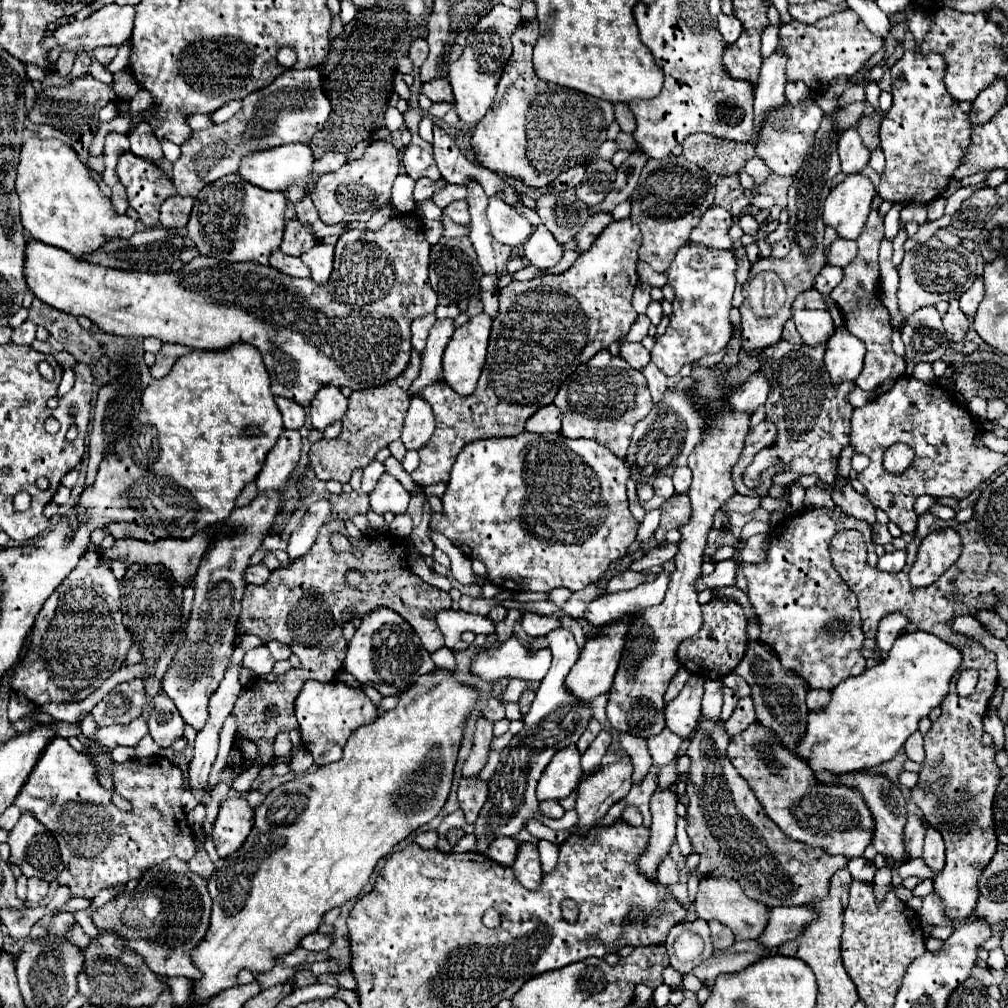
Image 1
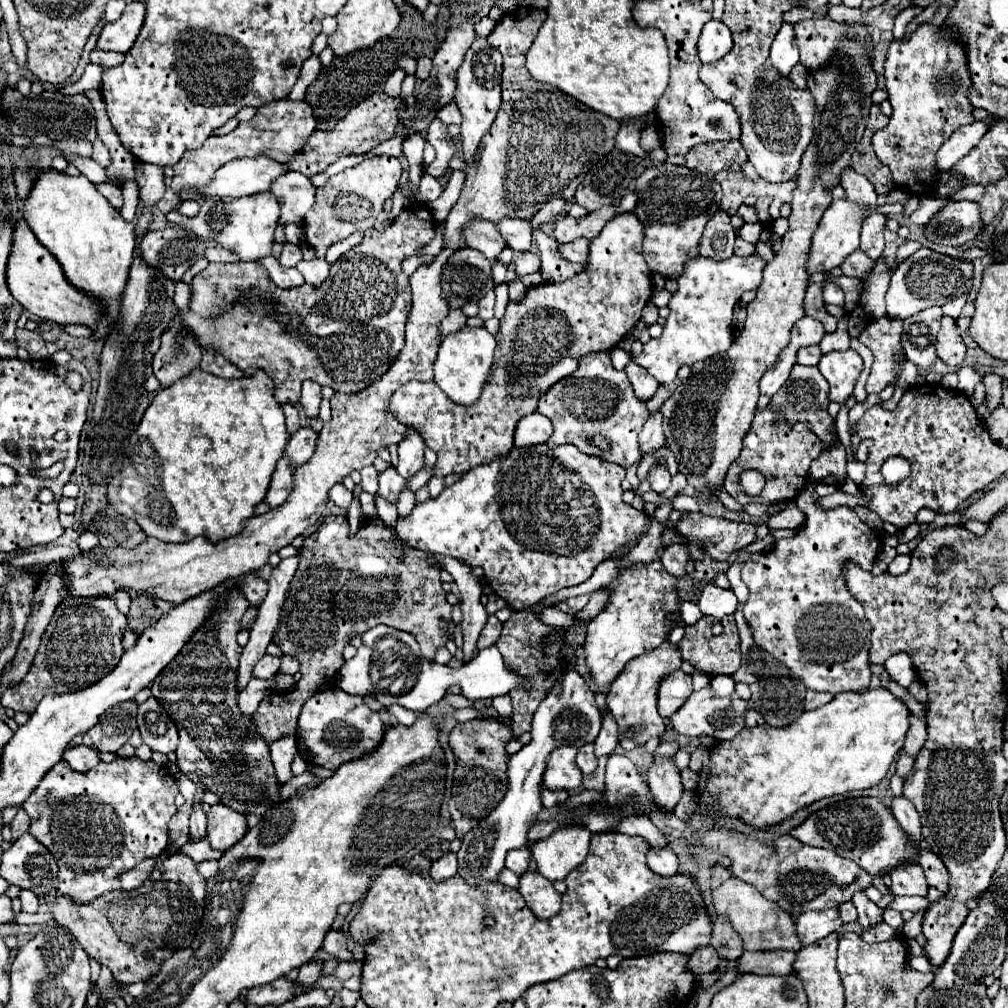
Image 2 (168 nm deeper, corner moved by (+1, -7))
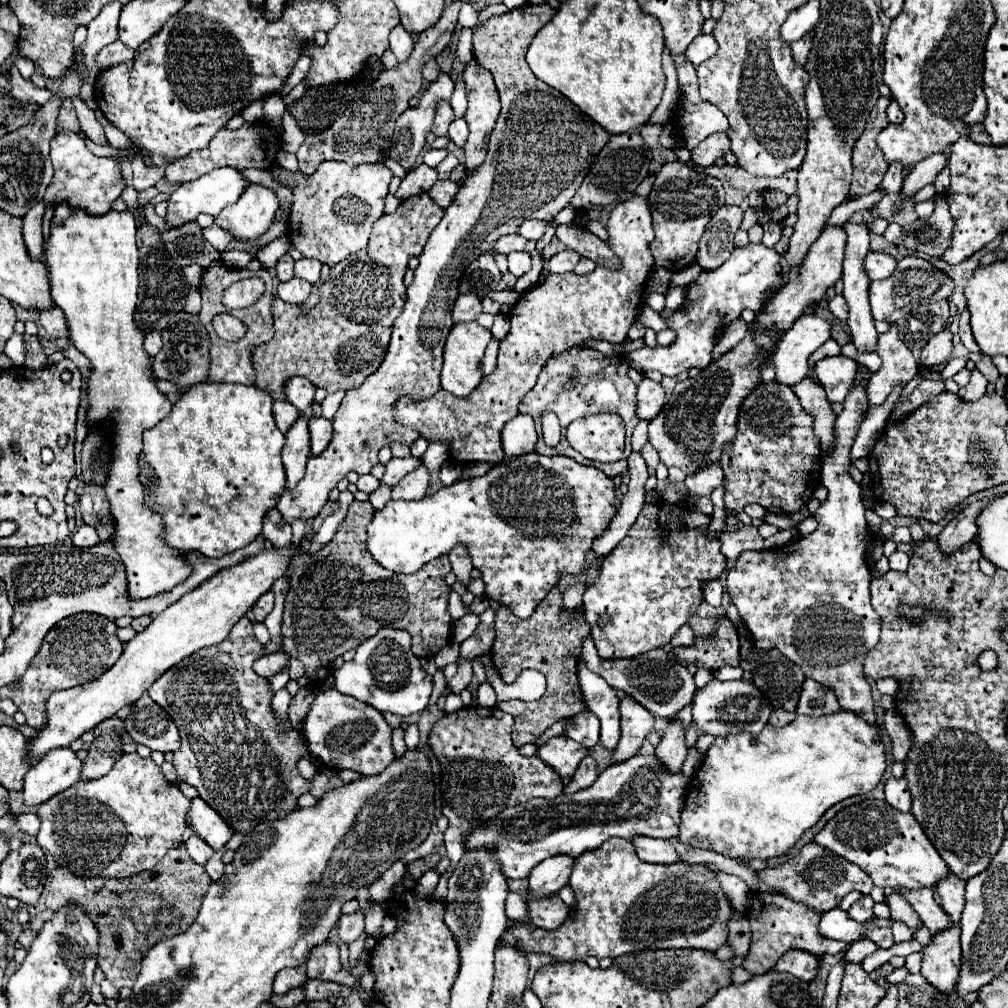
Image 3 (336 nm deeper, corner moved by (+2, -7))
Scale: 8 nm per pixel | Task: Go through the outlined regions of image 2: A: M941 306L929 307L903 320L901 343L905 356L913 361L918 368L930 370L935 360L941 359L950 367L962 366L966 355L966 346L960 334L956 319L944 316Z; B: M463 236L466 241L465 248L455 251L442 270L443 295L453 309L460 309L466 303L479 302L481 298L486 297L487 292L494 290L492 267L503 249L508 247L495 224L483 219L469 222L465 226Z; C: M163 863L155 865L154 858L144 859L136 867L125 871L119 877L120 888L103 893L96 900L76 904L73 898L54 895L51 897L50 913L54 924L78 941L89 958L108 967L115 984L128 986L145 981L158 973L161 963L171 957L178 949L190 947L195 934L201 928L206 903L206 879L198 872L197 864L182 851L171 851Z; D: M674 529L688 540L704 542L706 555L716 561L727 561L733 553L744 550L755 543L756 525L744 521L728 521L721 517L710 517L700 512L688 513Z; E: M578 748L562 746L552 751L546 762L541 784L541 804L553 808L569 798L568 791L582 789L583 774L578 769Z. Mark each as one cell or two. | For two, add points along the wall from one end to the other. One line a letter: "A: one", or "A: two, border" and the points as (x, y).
A: two, border (943, 315), (940, 318), (940, 327), (934, 342), (935, 353), (938, 357)
B: two, border (465, 246), (475, 248), (493, 262)
C: two, border (156, 865), (152, 869), (150, 876), (139, 886), (129, 890), (120, 888)
D: one
E: two, border (543, 783), (547, 788), (562, 788), (567, 791)

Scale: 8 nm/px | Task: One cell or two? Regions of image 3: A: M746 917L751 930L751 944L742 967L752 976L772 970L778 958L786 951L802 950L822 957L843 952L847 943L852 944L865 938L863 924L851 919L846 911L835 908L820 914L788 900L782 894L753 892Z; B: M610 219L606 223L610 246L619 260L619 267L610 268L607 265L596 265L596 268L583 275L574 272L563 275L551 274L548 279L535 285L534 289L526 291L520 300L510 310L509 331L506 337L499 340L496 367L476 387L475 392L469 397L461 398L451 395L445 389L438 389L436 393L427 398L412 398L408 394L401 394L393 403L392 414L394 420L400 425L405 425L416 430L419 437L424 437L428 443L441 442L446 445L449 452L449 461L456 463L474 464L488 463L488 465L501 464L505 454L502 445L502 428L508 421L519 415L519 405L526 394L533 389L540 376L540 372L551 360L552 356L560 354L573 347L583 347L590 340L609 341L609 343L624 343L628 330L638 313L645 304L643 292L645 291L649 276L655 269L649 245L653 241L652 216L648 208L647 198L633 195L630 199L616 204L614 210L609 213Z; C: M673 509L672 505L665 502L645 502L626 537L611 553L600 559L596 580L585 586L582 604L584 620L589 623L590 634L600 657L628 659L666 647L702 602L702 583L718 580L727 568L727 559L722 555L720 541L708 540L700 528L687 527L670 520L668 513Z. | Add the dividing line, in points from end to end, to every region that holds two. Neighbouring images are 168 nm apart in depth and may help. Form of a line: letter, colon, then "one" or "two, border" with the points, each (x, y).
A: two, border (820, 914), (817, 924), (819, 932), (828, 938), (846, 943)
B: one
C: one

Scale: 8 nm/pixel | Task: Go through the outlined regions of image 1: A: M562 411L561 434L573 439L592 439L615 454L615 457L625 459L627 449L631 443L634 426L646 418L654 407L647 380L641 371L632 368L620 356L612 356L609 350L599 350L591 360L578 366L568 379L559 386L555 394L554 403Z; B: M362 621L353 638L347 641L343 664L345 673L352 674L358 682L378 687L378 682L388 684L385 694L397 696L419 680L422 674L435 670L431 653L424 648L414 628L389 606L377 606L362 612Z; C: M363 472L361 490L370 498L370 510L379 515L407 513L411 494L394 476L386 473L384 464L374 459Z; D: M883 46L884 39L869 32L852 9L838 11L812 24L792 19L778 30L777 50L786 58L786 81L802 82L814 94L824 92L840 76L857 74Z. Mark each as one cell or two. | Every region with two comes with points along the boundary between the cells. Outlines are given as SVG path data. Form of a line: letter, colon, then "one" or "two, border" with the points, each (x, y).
A: one
B: one
C: two, border (385, 473), (377, 479), (368, 495)
D: one

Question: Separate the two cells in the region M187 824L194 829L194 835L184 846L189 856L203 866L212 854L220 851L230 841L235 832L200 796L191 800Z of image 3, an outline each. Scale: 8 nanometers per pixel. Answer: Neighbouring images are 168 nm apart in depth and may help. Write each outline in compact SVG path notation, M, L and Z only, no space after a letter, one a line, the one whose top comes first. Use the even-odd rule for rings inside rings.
M200 796L191 800L190 809L187 815L187 824L194 829L193 832L195 835L203 837L204 841L207 841L208 845L214 849L214 852L220 851L228 841L230 841L235 832L232 827L228 826L225 819L213 810L208 803L205 803Z
M192 835L185 843L185 848L188 850L189 856L194 861L197 861L199 865L205 865L208 859L214 854L214 849L208 845L207 841L204 841L203 837L198 835Z

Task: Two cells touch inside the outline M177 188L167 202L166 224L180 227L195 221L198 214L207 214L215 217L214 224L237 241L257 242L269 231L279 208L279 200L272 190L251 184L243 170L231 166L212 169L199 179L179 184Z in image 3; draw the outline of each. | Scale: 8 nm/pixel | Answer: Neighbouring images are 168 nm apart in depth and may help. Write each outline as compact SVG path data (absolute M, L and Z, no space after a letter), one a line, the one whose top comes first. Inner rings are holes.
M231 166L212 169L199 179L179 184L178 189L172 193L170 201L167 202L165 223L173 227L180 227L184 223L195 221L198 214L216 217L224 207L231 205L231 203L237 203L249 185L251 185L251 182L244 176L241 169Z
M251 184L237 203L220 210L214 224L237 241L255 243L269 231L278 208L279 200L272 190Z

